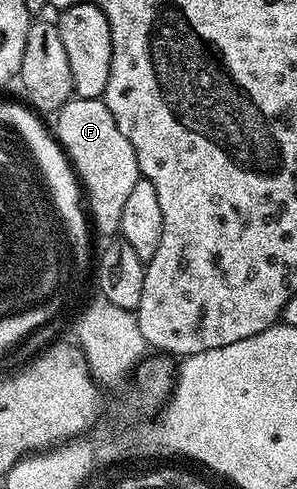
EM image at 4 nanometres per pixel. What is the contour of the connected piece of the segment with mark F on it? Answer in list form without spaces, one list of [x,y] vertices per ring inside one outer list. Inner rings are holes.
[[[71,97],[70,101],[65,102],[61,110],[57,111],[56,118],[56,139],[81,183],[93,229],[98,229],[102,234],[117,235],[124,204],[140,177],[132,144],[128,144],[124,132],[120,132],[112,112],[108,112],[102,98]]]

